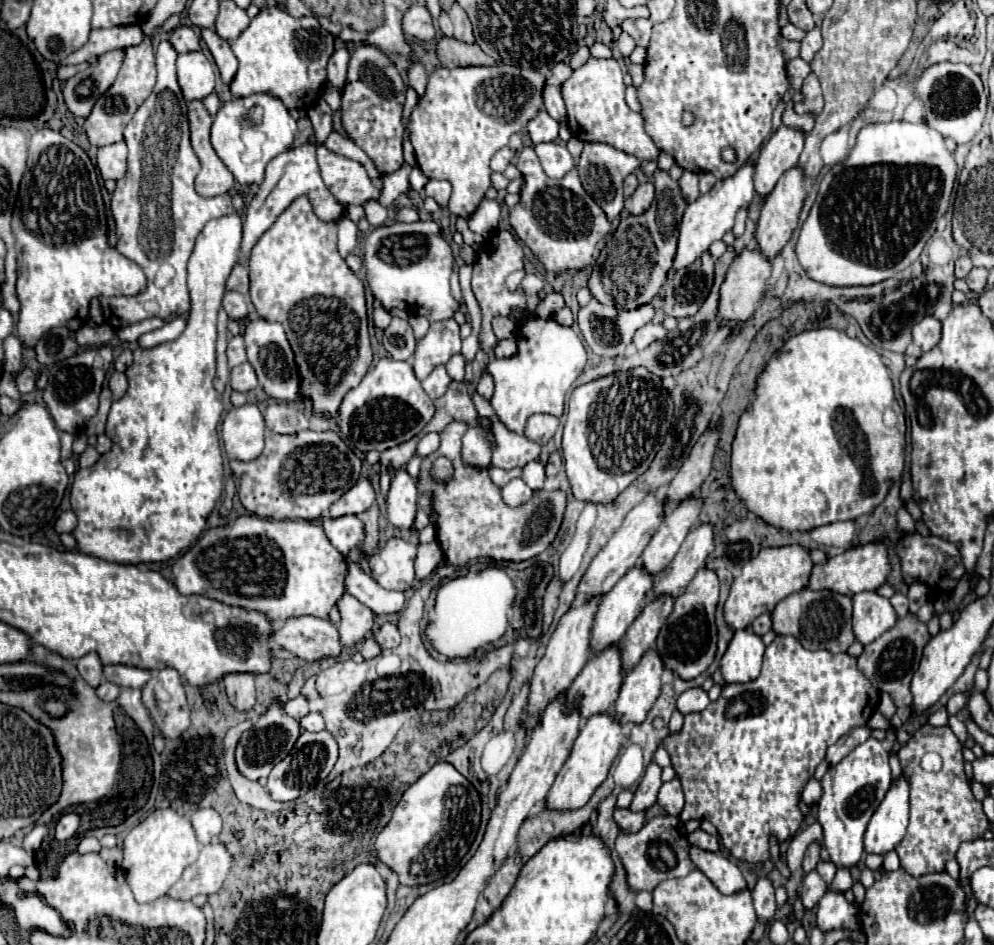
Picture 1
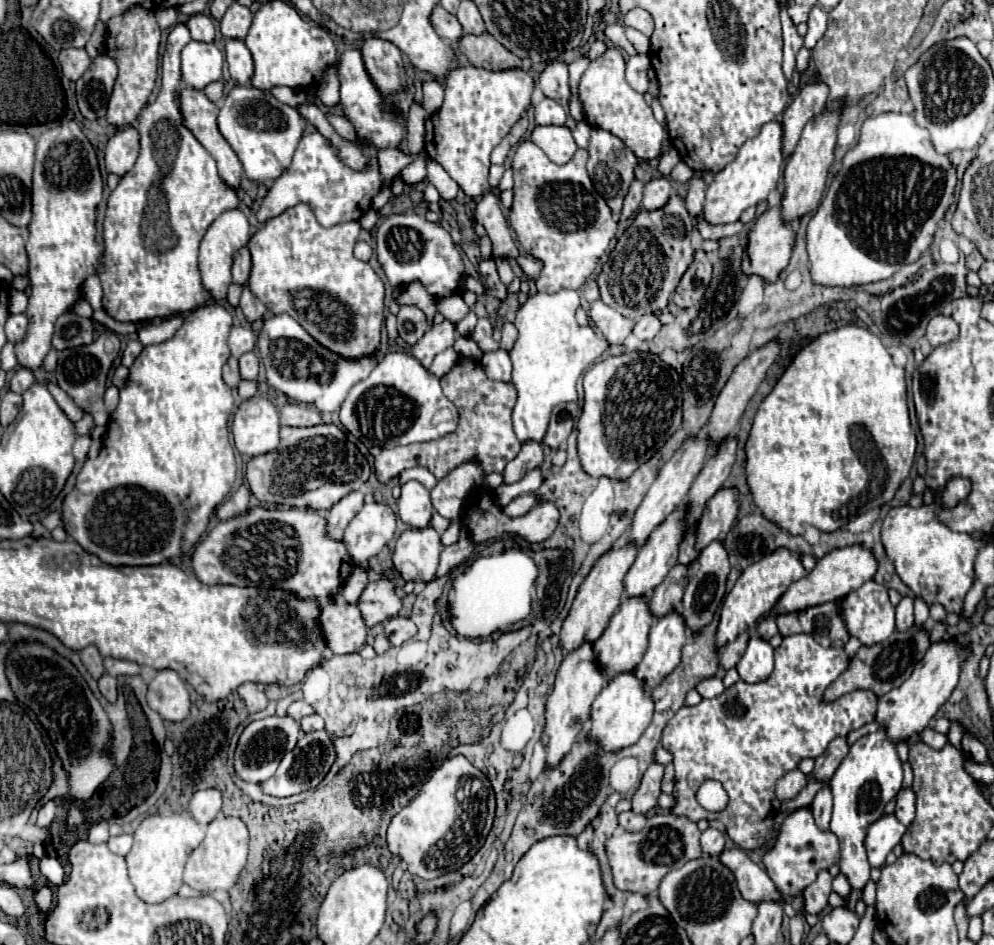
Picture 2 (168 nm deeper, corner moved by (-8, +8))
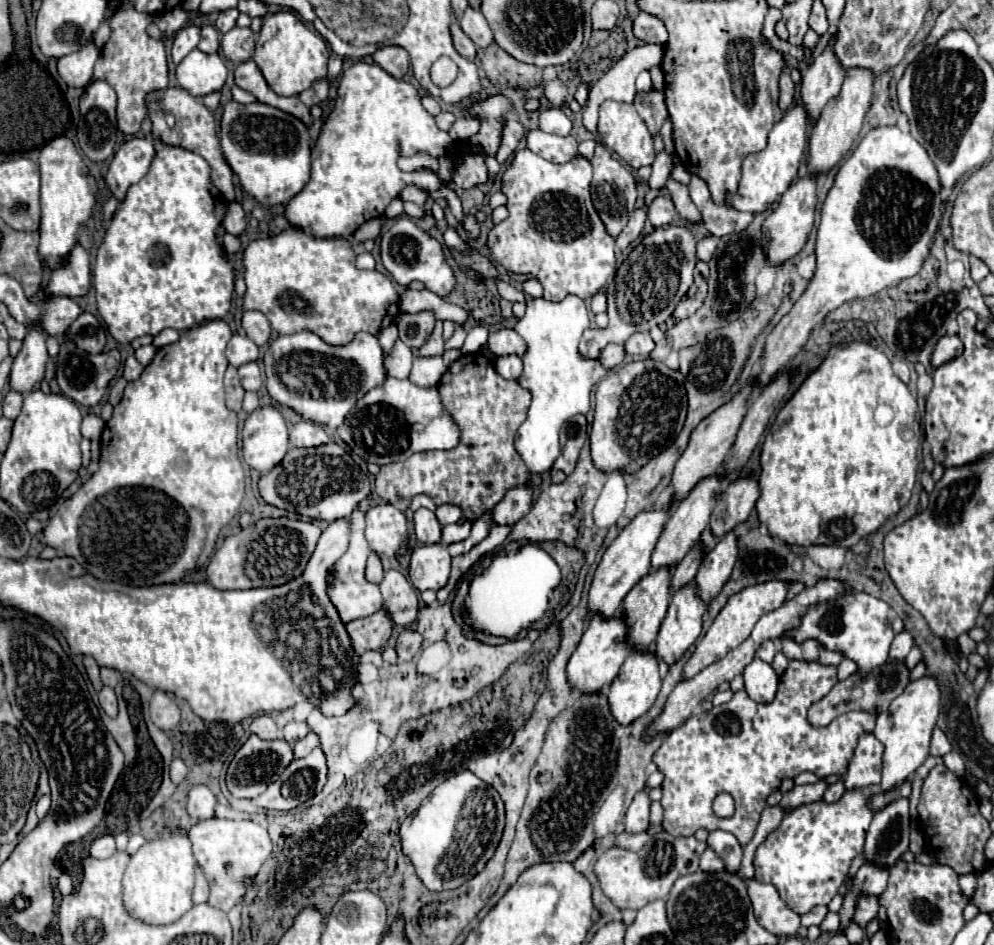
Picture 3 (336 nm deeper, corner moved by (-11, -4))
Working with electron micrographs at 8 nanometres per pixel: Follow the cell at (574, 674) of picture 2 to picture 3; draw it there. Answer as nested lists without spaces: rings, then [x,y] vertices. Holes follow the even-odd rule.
[[[593,616],[589,620],[589,626],[573,652],[569,664],[567,664],[567,680],[571,690],[577,690],[583,696],[593,696],[603,690],[603,686],[609,686],[615,676],[619,674],[619,668],[623,660],[627,658],[627,644],[623,642],[625,638],[625,626],[621,618],[611,618],[611,620],[601,620],[599,616]]]

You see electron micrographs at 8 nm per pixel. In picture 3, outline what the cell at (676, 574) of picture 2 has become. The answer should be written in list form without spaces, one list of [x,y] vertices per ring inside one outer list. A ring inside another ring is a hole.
[[[697,542],[697,544],[693,546],[693,550],[683,558],[683,562],[675,566],[675,570],[673,570],[673,574],[671,574],[671,592],[677,592],[677,590],[681,590],[683,586],[687,586],[687,584],[693,582],[701,560],[703,560],[703,552],[701,552],[701,546],[699,546],[699,542]]]

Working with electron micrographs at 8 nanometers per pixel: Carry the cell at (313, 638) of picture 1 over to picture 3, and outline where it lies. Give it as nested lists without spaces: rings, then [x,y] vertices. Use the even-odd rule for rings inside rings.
[[[379,610],[367,618],[353,620],[345,624],[347,634],[351,638],[351,646],[357,656],[363,656],[369,650],[381,650],[393,630],[393,624],[385,610]]]

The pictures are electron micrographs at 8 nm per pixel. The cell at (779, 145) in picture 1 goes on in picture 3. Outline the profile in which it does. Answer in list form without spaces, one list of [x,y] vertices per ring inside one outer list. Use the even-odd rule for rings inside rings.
[[[831,40],[825,52],[813,60],[813,64],[801,80],[801,102],[813,120],[817,120],[817,116],[831,98],[839,96],[843,78],[845,72],[843,68],[839,68],[839,62],[835,60]]]

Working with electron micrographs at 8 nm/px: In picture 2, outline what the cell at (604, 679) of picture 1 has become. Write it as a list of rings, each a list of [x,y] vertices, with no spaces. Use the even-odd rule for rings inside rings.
[[[634,596],[634,598],[622,600],[618,612],[610,618],[606,630],[594,642],[596,660],[604,668],[604,674],[608,680],[612,680],[612,676],[616,676],[620,672],[632,672],[638,666],[638,662],[642,660],[646,646],[648,646],[648,630],[650,630],[652,620],[654,620],[650,606],[648,606],[648,600],[650,600],[648,596]]]

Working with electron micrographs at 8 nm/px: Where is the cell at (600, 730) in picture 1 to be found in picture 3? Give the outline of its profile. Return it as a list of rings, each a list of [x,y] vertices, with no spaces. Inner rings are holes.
[[[631,652],[627,660],[623,662],[623,668],[619,670],[619,676],[611,684],[611,692],[609,692],[611,716],[617,720],[617,724],[629,726],[631,722],[645,716],[651,710],[651,706],[657,700],[659,688],[661,688],[661,678],[659,678],[659,662],[655,654],[653,652],[643,652],[643,654]]]

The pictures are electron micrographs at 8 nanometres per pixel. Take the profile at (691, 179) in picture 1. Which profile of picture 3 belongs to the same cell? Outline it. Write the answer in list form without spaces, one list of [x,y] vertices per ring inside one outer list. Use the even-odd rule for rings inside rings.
[[[707,234],[707,236],[699,238],[699,242],[697,242],[697,256],[699,256],[699,260],[709,262],[713,252],[715,252],[715,248],[717,248],[717,244],[719,244],[719,238],[713,236],[713,234]]]

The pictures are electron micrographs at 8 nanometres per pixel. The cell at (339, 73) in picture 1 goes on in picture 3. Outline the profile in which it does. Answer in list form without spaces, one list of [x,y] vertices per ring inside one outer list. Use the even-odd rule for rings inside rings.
[[[355,62],[351,68],[343,72],[335,108],[331,116],[325,120],[321,136],[315,148],[311,150],[311,178],[305,184],[305,188],[285,204],[285,218],[293,226],[301,226],[305,232],[311,232],[313,236],[319,238],[353,236],[353,232],[363,222],[381,218],[387,204],[393,198],[397,198],[407,184],[413,184],[429,192],[435,192],[439,188],[441,180],[433,172],[425,172],[425,170],[401,172],[397,168],[399,156],[413,156],[417,152],[429,152],[433,156],[441,156],[447,152],[449,146],[453,146],[451,136],[435,126],[433,116],[425,112],[417,90],[409,82],[395,80],[377,64]]]

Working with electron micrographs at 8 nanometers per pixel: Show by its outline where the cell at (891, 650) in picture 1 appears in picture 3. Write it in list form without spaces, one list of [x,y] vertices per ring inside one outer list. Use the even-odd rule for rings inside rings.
[[[887,660],[885,664],[881,664],[879,668],[871,670],[865,676],[855,672],[847,680],[837,682],[825,698],[821,698],[819,702],[815,702],[809,708],[809,722],[813,726],[827,726],[831,720],[835,720],[837,716],[841,716],[845,712],[851,712],[851,710],[865,710],[865,712],[871,712],[871,714],[879,714],[881,710],[887,710],[891,700],[897,698],[905,690],[905,686],[911,682],[909,674],[911,674],[911,670],[905,666],[903,660],[897,660],[897,662]]]

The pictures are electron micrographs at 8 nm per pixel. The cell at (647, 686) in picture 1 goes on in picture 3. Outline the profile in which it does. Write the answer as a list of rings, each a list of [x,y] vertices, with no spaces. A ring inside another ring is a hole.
[[[685,586],[671,596],[665,620],[655,640],[655,656],[669,666],[675,664],[701,634],[701,618],[707,606],[699,600],[695,586]]]

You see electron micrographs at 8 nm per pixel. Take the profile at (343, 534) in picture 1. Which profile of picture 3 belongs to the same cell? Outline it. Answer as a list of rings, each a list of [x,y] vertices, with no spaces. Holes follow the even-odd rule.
[[[379,504],[365,514],[369,548],[379,556],[395,556],[407,534],[407,518],[391,504]]]

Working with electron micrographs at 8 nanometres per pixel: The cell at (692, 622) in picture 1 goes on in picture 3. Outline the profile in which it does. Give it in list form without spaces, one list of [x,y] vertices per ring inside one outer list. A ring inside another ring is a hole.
[[[733,532],[723,536],[719,544],[703,558],[699,572],[695,576],[695,586],[699,598],[709,604],[719,596],[723,586],[727,584],[733,564],[737,560],[737,538]]]

